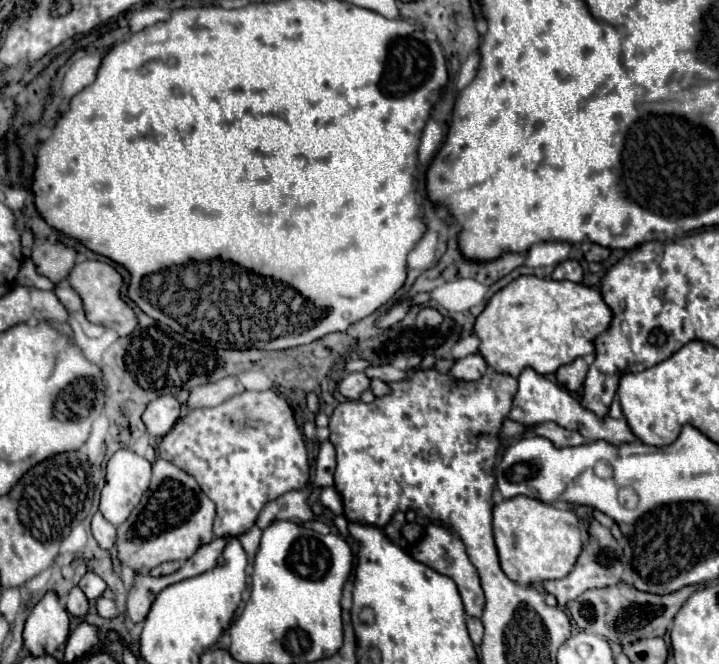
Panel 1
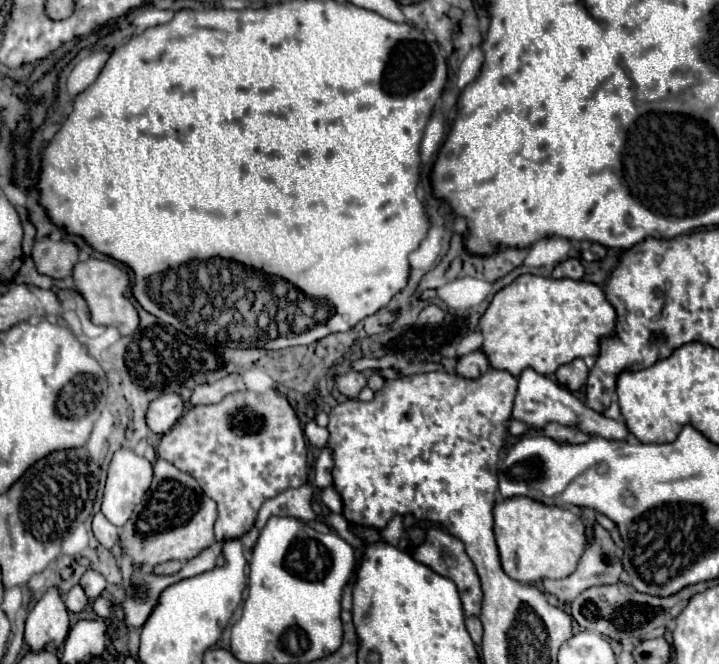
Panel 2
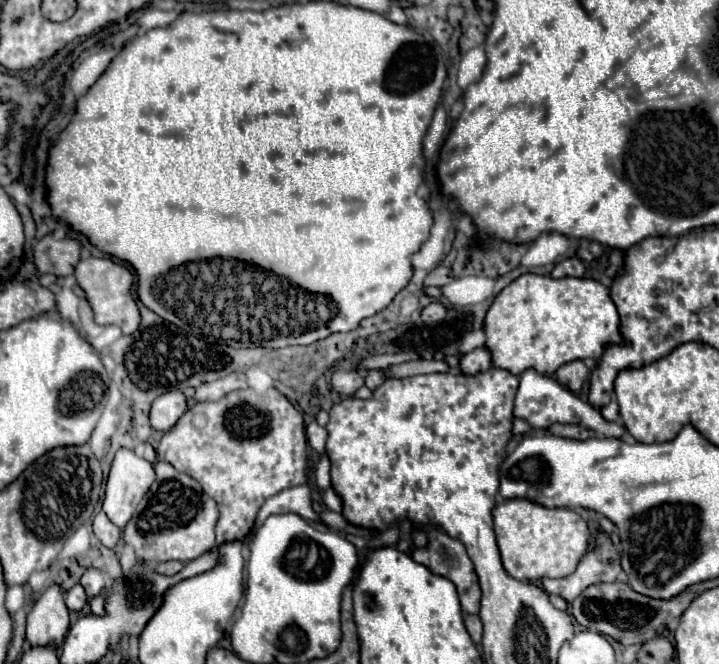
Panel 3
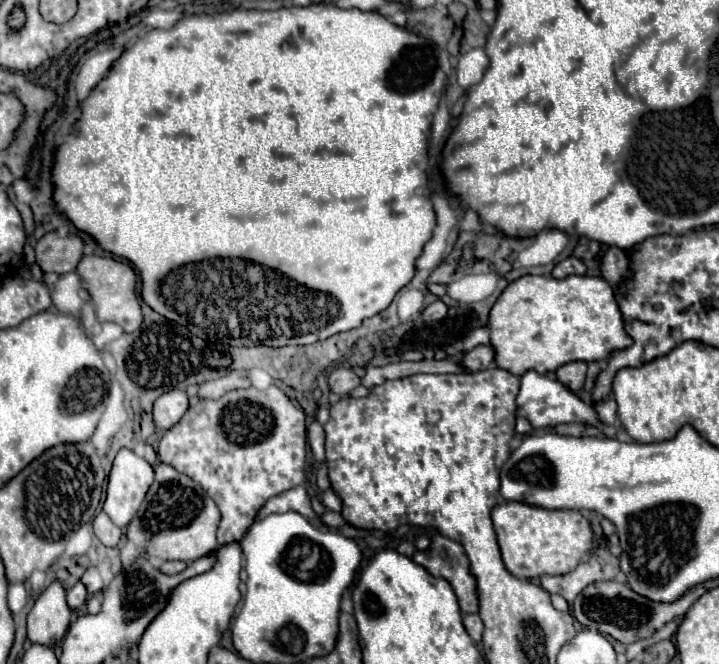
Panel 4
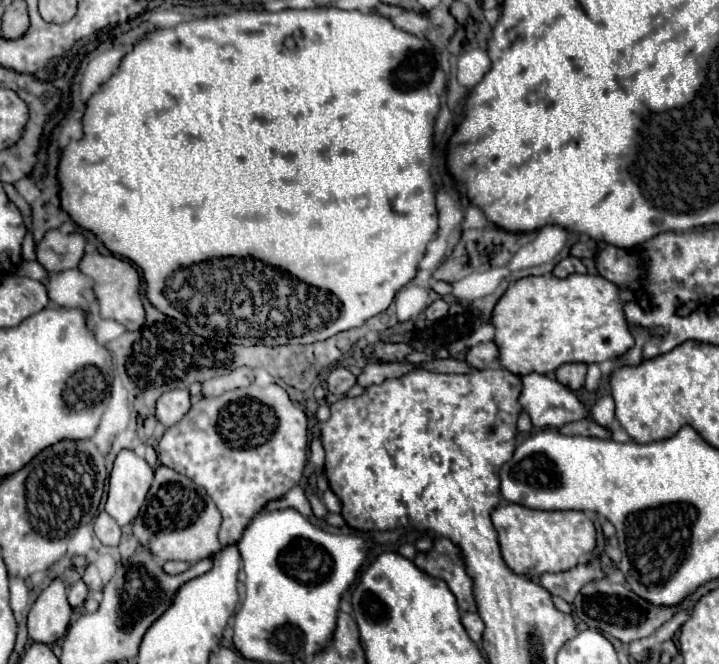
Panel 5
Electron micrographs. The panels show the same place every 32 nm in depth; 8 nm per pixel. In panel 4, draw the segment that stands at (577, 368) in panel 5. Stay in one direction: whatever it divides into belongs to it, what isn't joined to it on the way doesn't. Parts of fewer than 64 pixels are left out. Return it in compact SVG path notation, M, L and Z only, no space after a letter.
M568 362L556 370L556 378L560 384L570 388L572 392L578 392L584 386L586 372L584 372L584 362Z

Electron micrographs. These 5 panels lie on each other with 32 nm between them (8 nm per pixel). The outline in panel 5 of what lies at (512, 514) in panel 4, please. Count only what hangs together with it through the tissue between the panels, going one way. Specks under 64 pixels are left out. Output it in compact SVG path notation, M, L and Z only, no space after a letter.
M502 504L492 512L498 542L506 566L518 576L542 576L546 572L566 572L578 566L580 558L596 546L596 530L584 512L576 510L536 510L520 504Z

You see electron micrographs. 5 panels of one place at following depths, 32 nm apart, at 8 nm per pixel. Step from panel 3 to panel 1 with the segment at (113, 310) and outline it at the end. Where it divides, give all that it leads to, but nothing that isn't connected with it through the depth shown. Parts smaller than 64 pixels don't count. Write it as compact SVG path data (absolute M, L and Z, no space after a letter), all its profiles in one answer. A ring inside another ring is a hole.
M86 260L86 262L76 264L72 268L72 272L68 276L68 282L74 288L74 292L82 298L82 306L84 306L86 318L92 324L98 324L98 326L104 326L104 328L112 328L112 330L118 332L118 336L128 336L136 328L138 320L136 320L132 308L128 308L128 304L120 298L122 276L116 272L116 268L112 268L110 264L100 262L100 260ZM120 312L122 312L122 322L120 322ZM120 324L122 324L122 330L120 330Z

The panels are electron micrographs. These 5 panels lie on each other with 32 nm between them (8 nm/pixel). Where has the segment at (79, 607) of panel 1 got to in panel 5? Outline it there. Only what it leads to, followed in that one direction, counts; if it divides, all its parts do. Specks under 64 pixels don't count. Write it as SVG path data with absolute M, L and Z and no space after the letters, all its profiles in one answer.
M78 580L76 584L72 584L68 588L68 602L70 602L72 608L82 606L84 600L86 600L86 596L88 596L88 588L86 588L86 584L82 580Z

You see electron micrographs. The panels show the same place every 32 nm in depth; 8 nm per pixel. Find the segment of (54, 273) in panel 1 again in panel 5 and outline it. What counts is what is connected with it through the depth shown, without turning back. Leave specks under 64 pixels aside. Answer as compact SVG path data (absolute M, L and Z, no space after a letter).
M50 230L36 246L36 260L48 272L64 272L78 266L84 254L84 236L64 236L58 230Z

